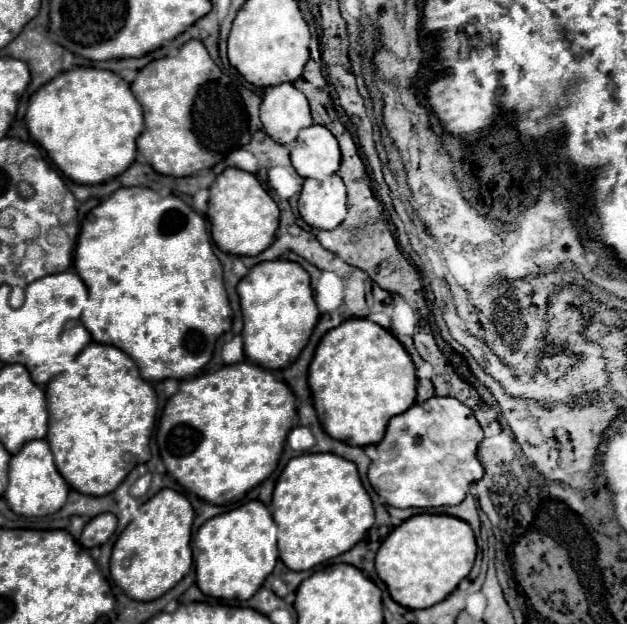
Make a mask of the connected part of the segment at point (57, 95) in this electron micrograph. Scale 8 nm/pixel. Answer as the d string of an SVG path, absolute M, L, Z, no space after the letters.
M75 68L47 82L29 100L25 114L27 130L47 152L51 162L77 184L101 184L125 172L135 160L135 140L143 132L143 110L129 90L129 84L115 72L95 68Z

